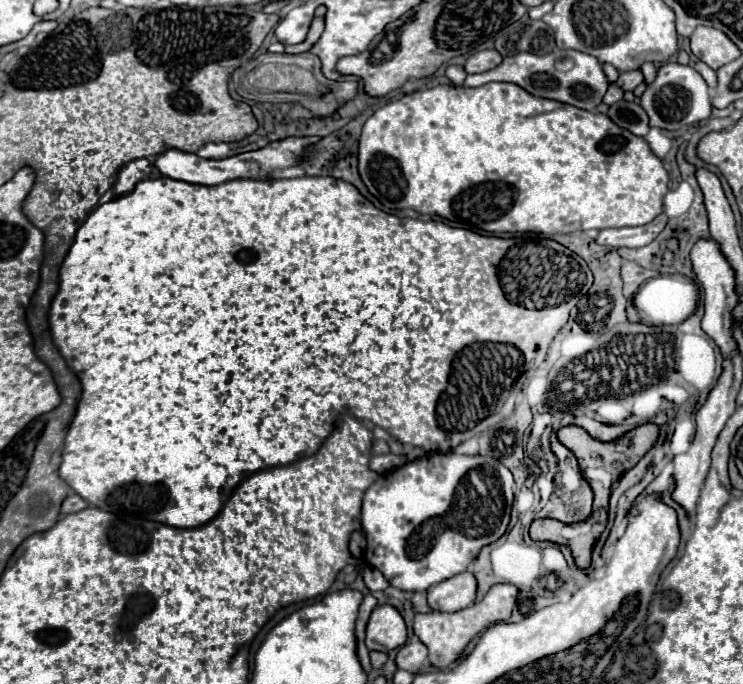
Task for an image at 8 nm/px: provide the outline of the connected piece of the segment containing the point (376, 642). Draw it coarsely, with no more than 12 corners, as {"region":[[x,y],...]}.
{"region":[[378,606],[366,628],[368,650],[404,646],[406,624],[396,608]]}

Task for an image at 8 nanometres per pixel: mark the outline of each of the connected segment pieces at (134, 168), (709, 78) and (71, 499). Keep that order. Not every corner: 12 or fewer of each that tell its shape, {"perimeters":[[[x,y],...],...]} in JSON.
{"perimeters":[[[146,158],[128,162],[118,172],[112,200],[130,194],[152,172]],[[696,62],[694,66],[706,84],[716,88],[716,72],[704,64]],[[70,494],[62,502],[62,514],[84,510],[88,502],[78,494]]]}

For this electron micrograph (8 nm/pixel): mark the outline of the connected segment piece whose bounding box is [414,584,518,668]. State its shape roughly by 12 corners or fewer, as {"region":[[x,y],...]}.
{"region":[[494,584],[460,612],[414,616],[414,634],[436,668],[448,668],[490,624],[506,622],[518,598]]}

